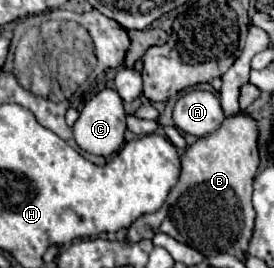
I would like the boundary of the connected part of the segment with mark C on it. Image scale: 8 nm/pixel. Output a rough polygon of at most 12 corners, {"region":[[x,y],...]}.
{"region":[[102,89],[72,131],[82,151],[102,157],[124,143],[120,95]]}

